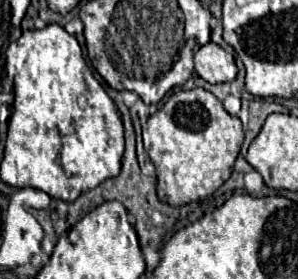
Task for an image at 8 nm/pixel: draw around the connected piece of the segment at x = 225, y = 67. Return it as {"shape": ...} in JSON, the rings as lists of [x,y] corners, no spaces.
{"shape":[[[212,41],[202,45],[202,49],[198,49],[198,53],[194,55],[194,63],[196,63],[196,73],[208,83],[234,81],[238,73],[234,57]]]}

